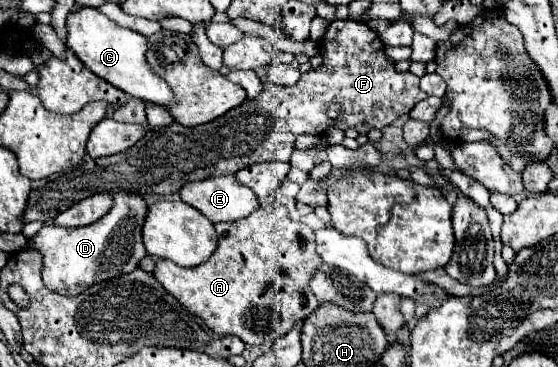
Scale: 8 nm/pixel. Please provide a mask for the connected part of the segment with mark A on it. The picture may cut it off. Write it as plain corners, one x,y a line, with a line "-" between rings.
260,204
258,210
246,218
234,222
214,224
218,230
218,248
208,262
196,268
180,268
172,260
160,260
154,270
154,278
172,294
186,310
200,316
206,326
218,336
238,336
244,344
260,346
262,342
274,342
286,334
290,326
306,320
318,306
318,298
310,290
310,280
322,266
322,258
316,252
314,232
298,222
292,222
284,204

